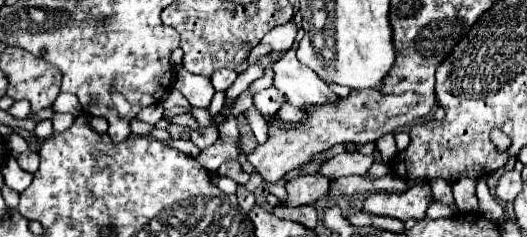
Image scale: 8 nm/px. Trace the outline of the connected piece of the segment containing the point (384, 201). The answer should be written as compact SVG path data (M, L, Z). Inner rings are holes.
M416 184L408 188L404 194L394 194L394 192L378 192L370 194L362 208L370 214L380 214L380 216L392 216L398 220L424 220L426 210L432 202L432 192L428 184Z

